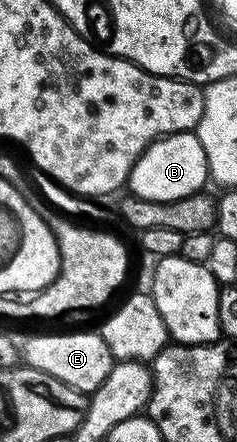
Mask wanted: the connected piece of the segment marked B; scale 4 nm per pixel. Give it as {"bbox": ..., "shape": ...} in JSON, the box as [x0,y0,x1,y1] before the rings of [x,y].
{"bbox":[128,132,210,202],"shape":[[[177,132],[171,136],[164,136],[160,140],[155,140],[144,150],[142,157],[132,166],[128,188],[133,195],[142,200],[152,202],[172,202],[176,198],[188,198],[188,194],[196,194],[207,187],[210,167],[204,154],[204,146],[200,146],[197,135],[194,132]]]}

